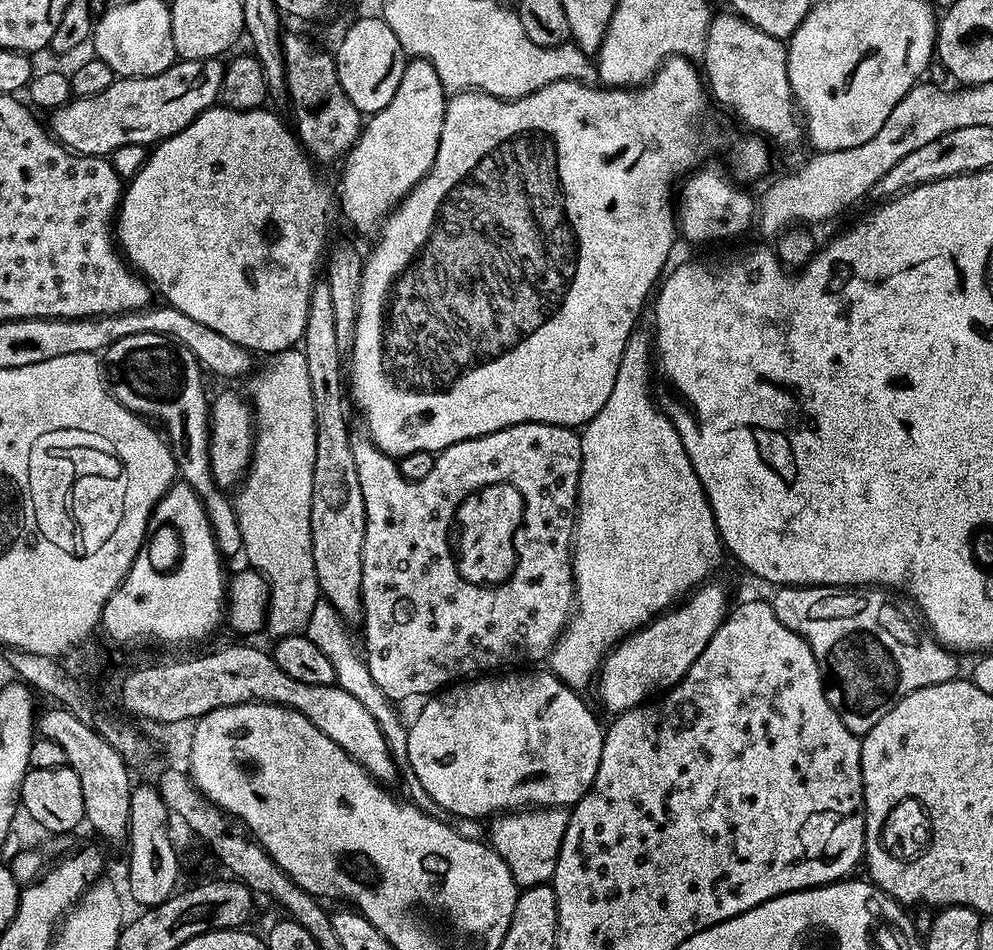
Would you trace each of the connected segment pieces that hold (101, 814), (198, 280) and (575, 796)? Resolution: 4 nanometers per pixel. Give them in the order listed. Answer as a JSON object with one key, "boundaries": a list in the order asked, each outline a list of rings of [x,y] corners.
{"boundaries":[[[[48,706],[38,716],[39,735],[50,738],[62,746],[66,753],[66,765],[78,774],[78,782],[82,782],[82,802],[84,803],[84,819],[87,827],[92,827],[98,835],[110,843],[116,844],[128,839],[128,819],[130,818],[130,802],[134,787],[130,769],[124,765],[118,750],[99,736],[86,722],[78,722],[74,714],[59,706]]],[[[213,106],[198,118],[194,118],[194,122],[190,122],[190,126],[186,126],[178,134],[159,141],[149,151],[148,159],[138,170],[136,177],[127,181],[114,221],[114,236],[124,259],[148,281],[163,303],[182,310],[182,314],[194,318],[194,322],[202,322],[202,326],[210,326],[210,330],[218,330],[218,334],[230,338],[230,342],[238,342],[238,346],[248,349],[253,354],[284,352],[288,348],[296,348],[303,341],[312,285],[318,280],[316,263],[319,262],[320,255],[322,260],[326,245],[329,243],[328,211],[332,208],[332,196],[328,193],[327,186],[320,181],[320,176],[316,173],[317,165],[306,155],[296,132],[289,125],[288,128],[284,125],[282,117],[275,116],[266,109],[267,107],[264,106],[259,108]]],[[[512,670],[507,674],[484,674],[479,678],[468,678],[457,682],[425,699],[420,708],[420,713],[413,718],[412,724],[407,725],[408,730],[408,763],[412,768],[420,788],[440,808],[453,812],[456,816],[488,816],[506,812],[519,812],[530,808],[562,808],[579,802],[590,790],[594,778],[598,774],[598,762],[602,758],[605,729],[600,728],[594,713],[588,709],[588,704],[583,700],[581,693],[575,688],[566,686],[551,670]]]]}

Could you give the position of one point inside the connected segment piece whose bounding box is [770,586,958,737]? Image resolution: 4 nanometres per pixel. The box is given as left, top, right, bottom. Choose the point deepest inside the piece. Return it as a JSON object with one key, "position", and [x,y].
{"position":[873,648]}

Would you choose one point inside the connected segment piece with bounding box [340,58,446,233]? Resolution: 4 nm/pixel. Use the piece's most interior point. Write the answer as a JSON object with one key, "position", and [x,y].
{"position":[396,147]}

